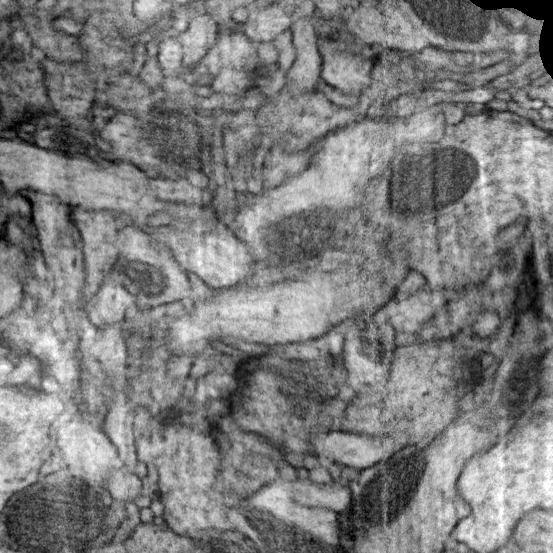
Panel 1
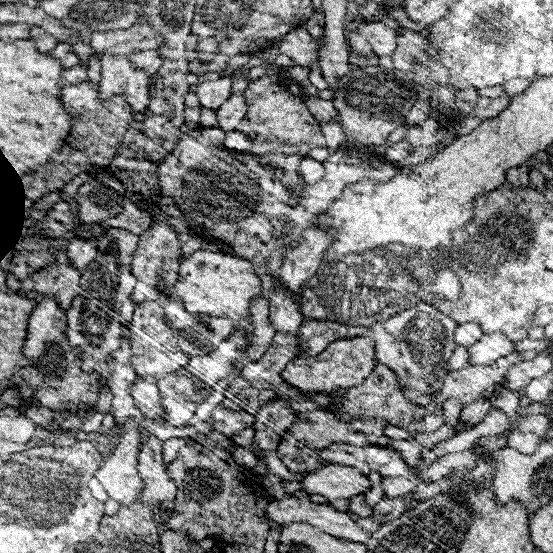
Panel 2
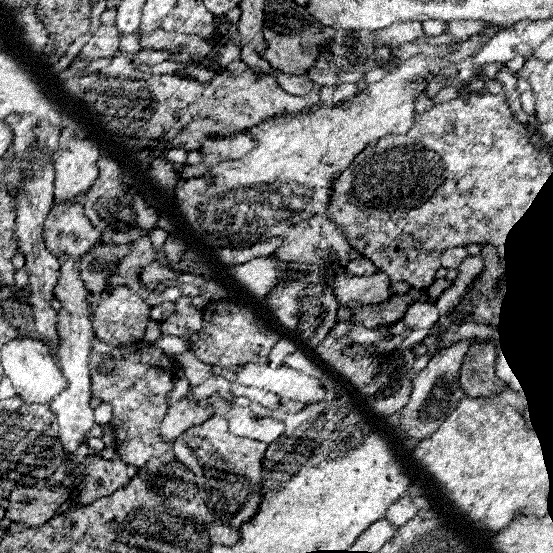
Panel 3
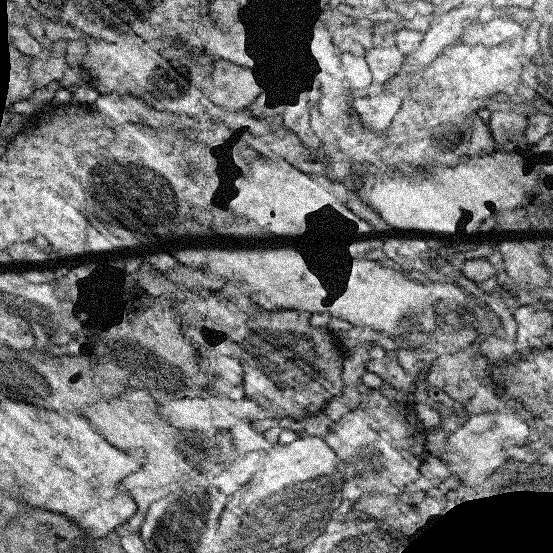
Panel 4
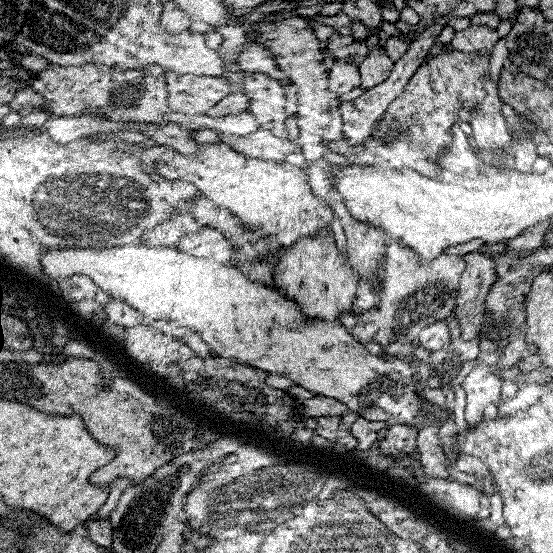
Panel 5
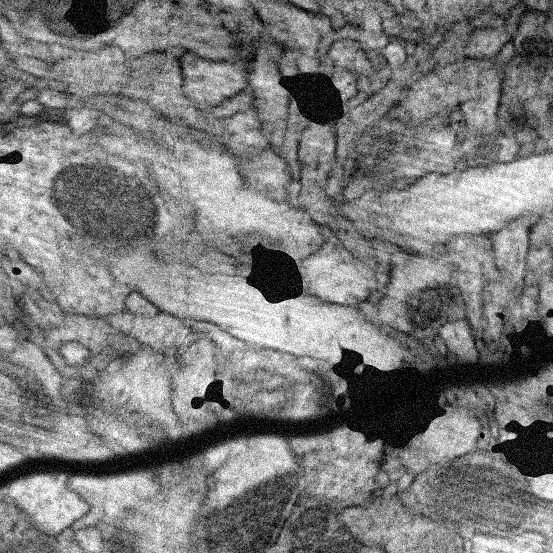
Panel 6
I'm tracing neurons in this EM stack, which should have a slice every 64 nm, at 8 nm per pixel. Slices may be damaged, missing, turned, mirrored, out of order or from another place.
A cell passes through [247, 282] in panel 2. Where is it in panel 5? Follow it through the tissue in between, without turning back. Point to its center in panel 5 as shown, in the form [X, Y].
[321, 278]

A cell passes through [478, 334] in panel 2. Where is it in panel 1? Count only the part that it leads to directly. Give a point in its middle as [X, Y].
[411, 283]

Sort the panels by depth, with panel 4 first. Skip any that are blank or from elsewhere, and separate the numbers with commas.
4, 5, 6, 1, 3, 2

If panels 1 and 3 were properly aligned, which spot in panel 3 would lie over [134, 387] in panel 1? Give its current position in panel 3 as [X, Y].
[90, 321]

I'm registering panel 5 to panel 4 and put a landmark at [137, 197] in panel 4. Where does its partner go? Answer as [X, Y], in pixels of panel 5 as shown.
[91, 204]

